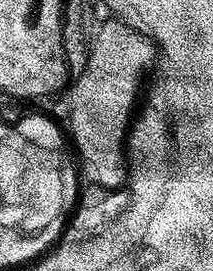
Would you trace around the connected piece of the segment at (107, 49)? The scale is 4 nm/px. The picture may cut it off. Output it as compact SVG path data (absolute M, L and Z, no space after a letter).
M122 20L111 21L115 22L105 23L96 34L94 31L90 39L85 68L80 74L74 75L69 86L71 107L67 114L71 117L69 138L73 143L82 177L84 174L88 183L115 192L129 178L129 166L125 161L129 127L137 110L135 101L139 98L143 77L146 76L147 69L148 74L152 69L151 61L154 58L156 61L157 50L151 39L137 32L129 23Z

